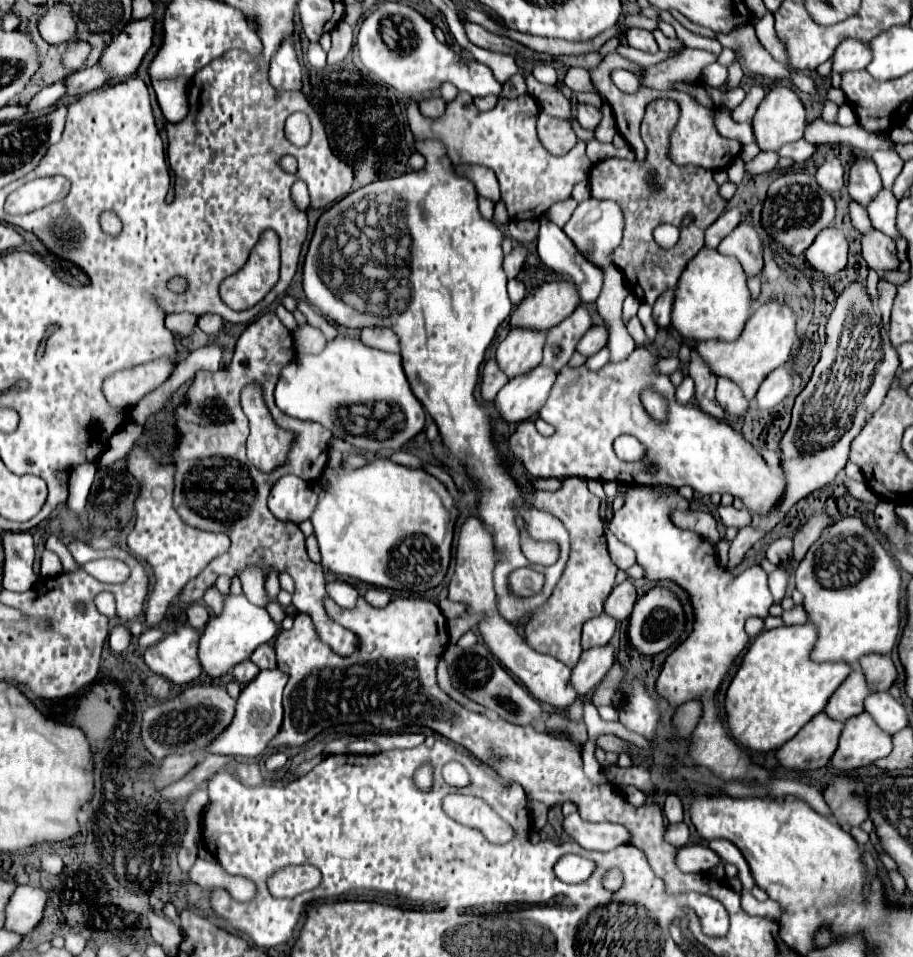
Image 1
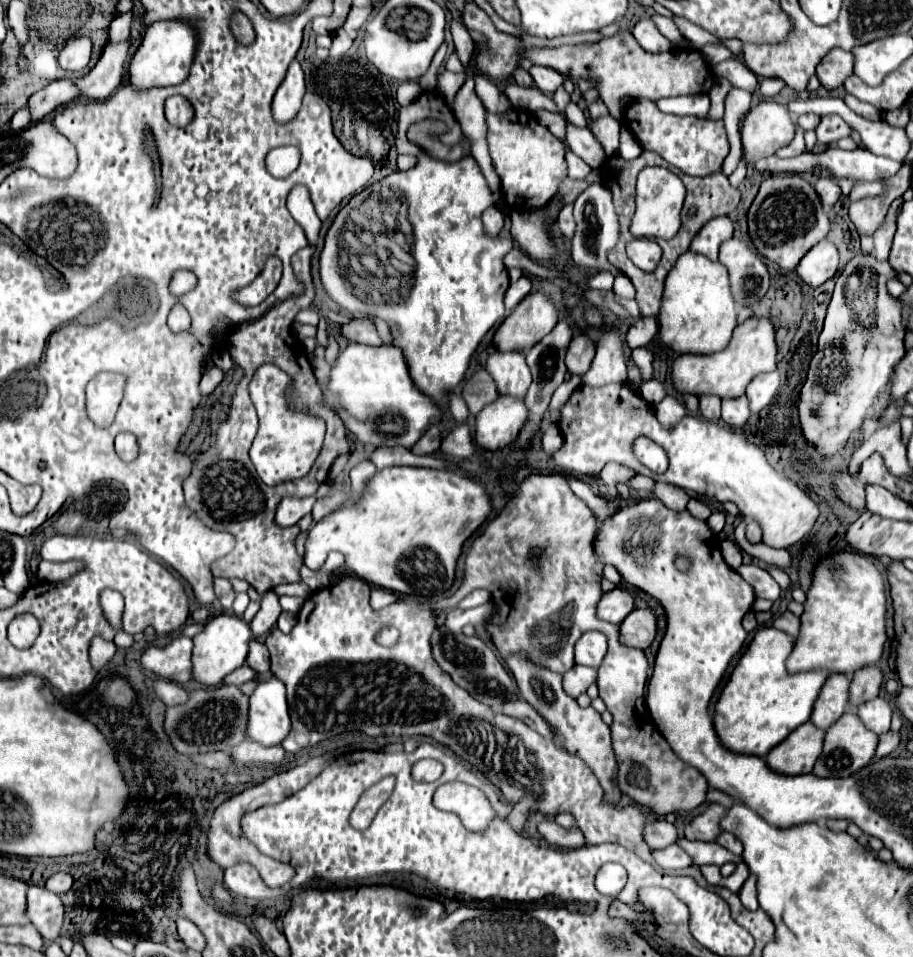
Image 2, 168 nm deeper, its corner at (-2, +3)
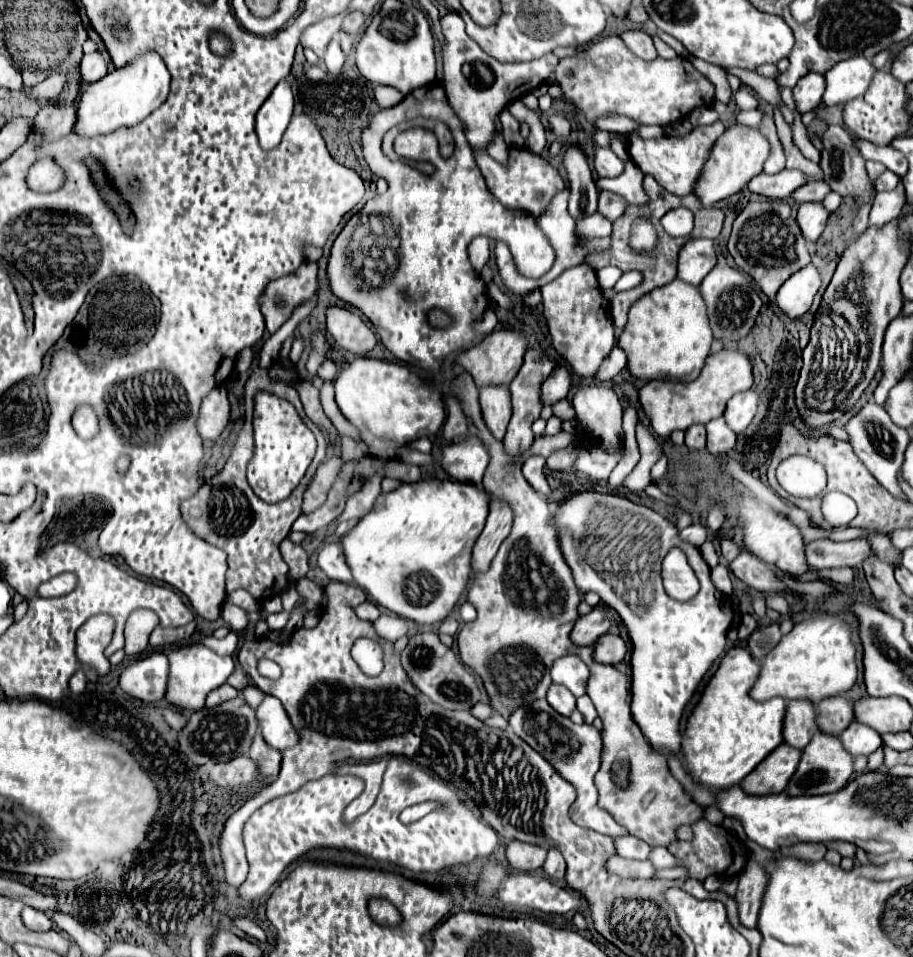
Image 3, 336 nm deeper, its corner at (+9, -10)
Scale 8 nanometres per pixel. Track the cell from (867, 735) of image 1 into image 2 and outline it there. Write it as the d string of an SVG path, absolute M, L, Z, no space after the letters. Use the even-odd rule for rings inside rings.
M852 711L844 713L840 717L840 721L836 721L836 725L832 725L826 731L824 751L818 757L812 773L816 773L818 777L848 777L872 761L876 747L878 747L878 735L872 733L870 729L866 729L866 725L860 721L860 717L856 713L852 713Z

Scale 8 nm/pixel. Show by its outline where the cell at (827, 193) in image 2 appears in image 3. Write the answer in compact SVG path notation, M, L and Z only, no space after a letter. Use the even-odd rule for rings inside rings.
M807 202L799 206L797 224L807 242L817 242L817 238L825 230L827 220L829 220L829 212L819 202Z

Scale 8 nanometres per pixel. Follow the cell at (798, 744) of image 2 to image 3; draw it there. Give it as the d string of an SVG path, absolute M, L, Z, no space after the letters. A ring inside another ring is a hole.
M781 744L739 786L743 786L747 794L757 794L757 796L783 792L789 778L797 770L799 760L801 760L801 750Z

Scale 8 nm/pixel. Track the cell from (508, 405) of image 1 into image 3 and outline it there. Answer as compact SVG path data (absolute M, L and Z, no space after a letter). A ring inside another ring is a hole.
M467 436L465 442L449 444L443 450L441 468L459 482L481 484L485 468L489 464L489 454L479 438Z

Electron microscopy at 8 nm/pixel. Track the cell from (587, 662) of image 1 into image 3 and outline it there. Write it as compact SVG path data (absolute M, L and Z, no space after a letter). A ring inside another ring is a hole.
M553 684L547 690L547 702L561 714L561 716L571 716L571 712L575 710L575 696L569 694L569 690L565 690L563 686Z

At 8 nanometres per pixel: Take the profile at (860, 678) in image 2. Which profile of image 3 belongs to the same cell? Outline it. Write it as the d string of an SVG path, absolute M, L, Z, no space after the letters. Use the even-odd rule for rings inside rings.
M843 696L825 698L815 706L815 718L823 734L839 736L853 720L853 704Z

